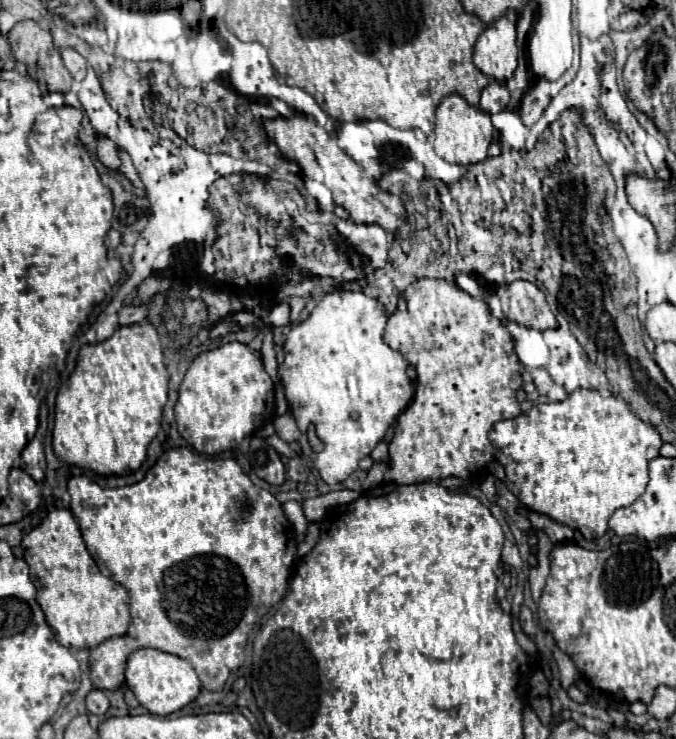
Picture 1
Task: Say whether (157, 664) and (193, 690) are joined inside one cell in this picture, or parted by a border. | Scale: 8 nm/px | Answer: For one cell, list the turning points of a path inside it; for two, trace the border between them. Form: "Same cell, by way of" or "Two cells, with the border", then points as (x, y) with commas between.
Same cell, by way of (193, 683)

